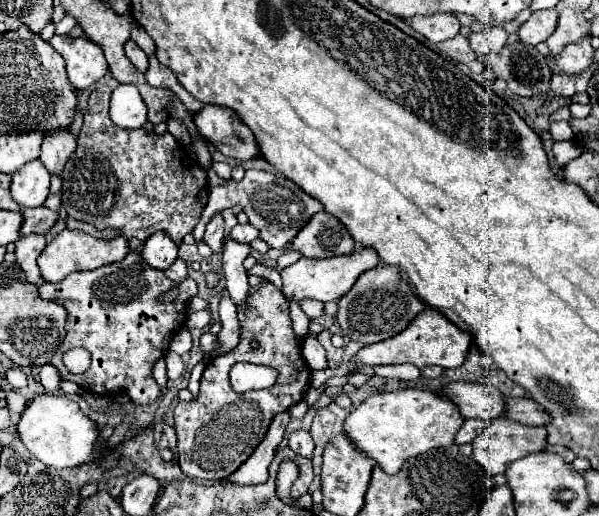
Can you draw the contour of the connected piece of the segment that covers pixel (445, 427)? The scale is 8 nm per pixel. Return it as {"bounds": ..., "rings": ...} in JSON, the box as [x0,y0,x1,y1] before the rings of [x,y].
{"bounds":[344,389,464,475],"rings":[[[402,389],[394,393],[378,393],[378,395],[368,397],[348,415],[348,419],[344,421],[344,431],[352,439],[352,443],[356,443],[358,451],[364,451],[370,459],[378,461],[380,467],[388,475],[394,475],[398,473],[398,469],[404,465],[408,457],[416,457],[436,447],[450,447],[462,423],[464,423],[464,417],[460,415],[458,407],[446,395],[430,391],[430,389]]]}

